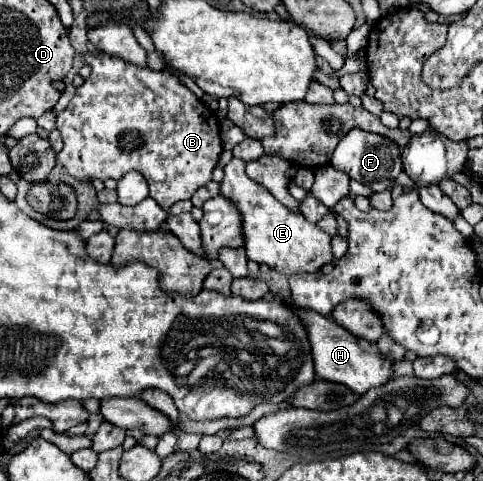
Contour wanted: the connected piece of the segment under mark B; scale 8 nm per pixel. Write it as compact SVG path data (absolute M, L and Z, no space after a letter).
M87 53L83 61L91 65L91 75L81 87L75 89L67 109L57 115L57 129L63 139L63 149L57 153L57 161L71 177L91 183L95 179L121 179L127 171L137 169L149 183L149 195L163 209L169 209L181 199L191 199L195 189L211 181L211 171L215 169L219 153L223 151L215 111L197 99L169 71L139 69L107 53Z

